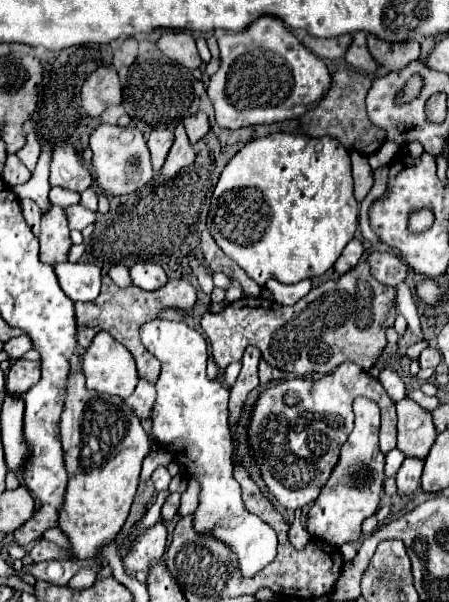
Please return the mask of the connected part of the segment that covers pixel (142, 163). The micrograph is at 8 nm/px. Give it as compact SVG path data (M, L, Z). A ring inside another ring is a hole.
M101 124L91 134L89 146L93 150L93 170L95 170L97 188L101 192L105 192L107 196L135 192L135 190L143 188L153 178L151 158L149 158L149 150L147 150L141 130Z

